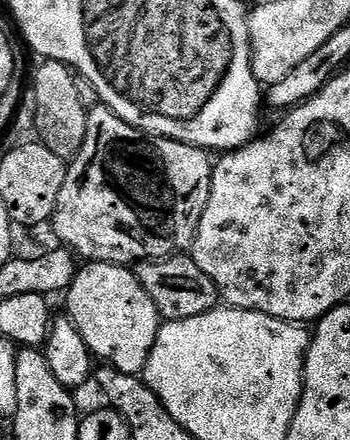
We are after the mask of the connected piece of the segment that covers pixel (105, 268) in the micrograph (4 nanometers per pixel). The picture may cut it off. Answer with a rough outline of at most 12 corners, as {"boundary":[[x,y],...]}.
{"boundary":[[84,263],[66,315],[92,357],[139,376],[161,317],[130,267]]}

